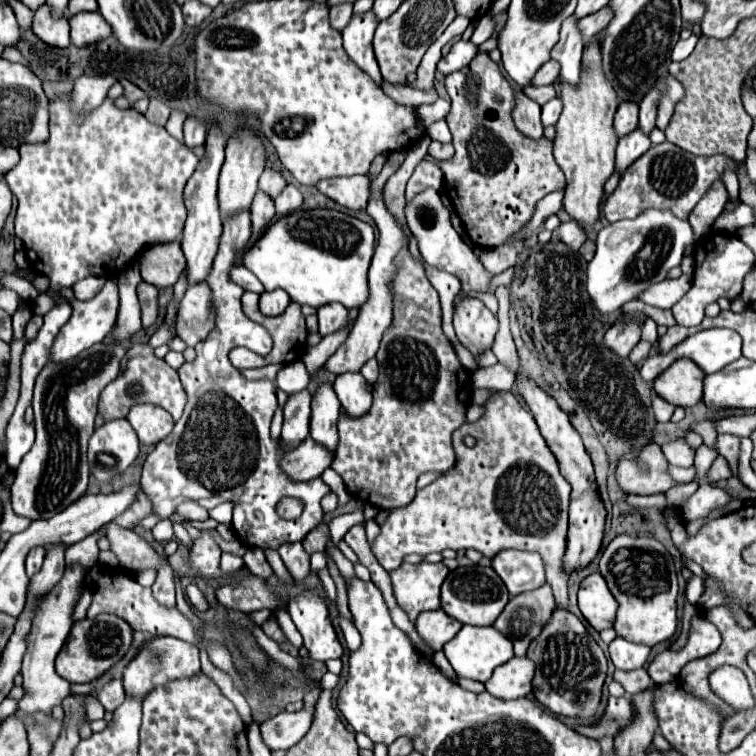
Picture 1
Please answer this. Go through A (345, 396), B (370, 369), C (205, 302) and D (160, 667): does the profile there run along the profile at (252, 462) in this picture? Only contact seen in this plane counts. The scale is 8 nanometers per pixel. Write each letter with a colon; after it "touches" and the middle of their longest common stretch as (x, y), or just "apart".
A: apart
B: apart
C: touches (213, 312)
D: apart

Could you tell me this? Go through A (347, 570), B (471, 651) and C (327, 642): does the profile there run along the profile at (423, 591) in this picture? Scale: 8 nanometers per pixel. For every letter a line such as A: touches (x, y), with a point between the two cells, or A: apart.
A: apart
B: apart
C: apart

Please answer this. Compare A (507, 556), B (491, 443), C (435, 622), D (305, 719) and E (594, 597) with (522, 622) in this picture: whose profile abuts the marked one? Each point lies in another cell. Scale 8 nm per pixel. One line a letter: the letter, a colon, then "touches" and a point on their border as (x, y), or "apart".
A: touches (528, 590)
B: touches (552, 593)
C: apart
D: apart
E: apart

